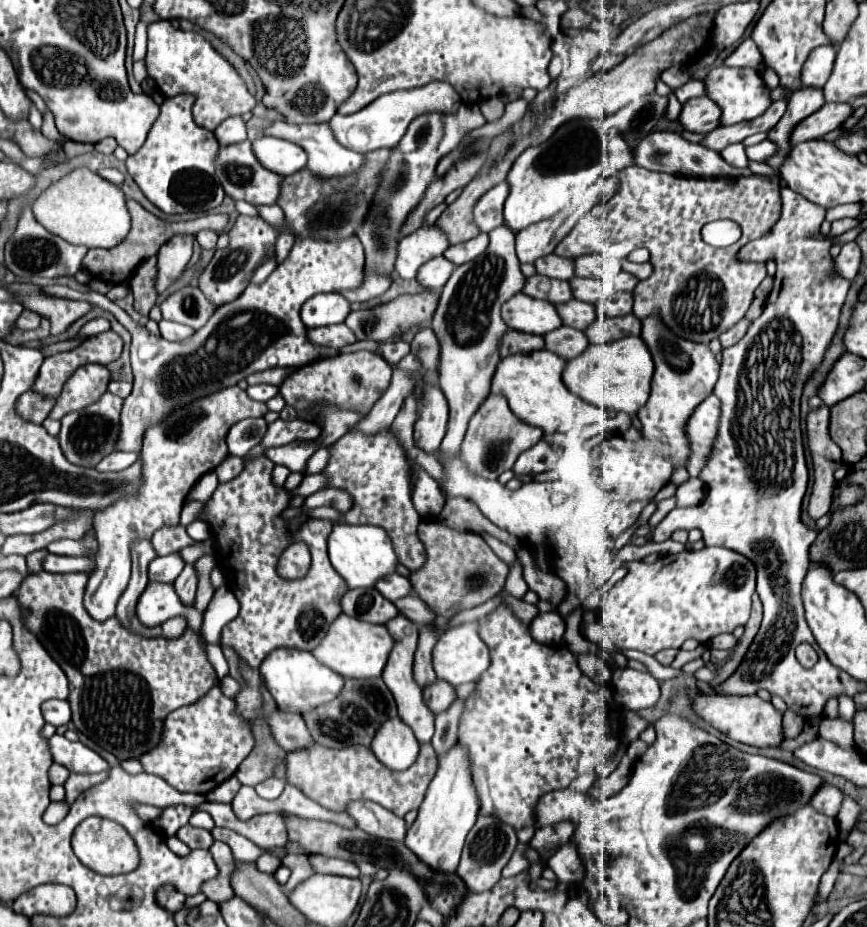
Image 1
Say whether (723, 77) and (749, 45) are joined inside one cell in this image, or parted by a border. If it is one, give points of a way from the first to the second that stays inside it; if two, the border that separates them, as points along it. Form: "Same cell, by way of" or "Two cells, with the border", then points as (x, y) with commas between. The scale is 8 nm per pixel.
Two cells, with the border (724, 65), (728, 67), (737, 68), (754, 68), (756, 71), (759, 72)

